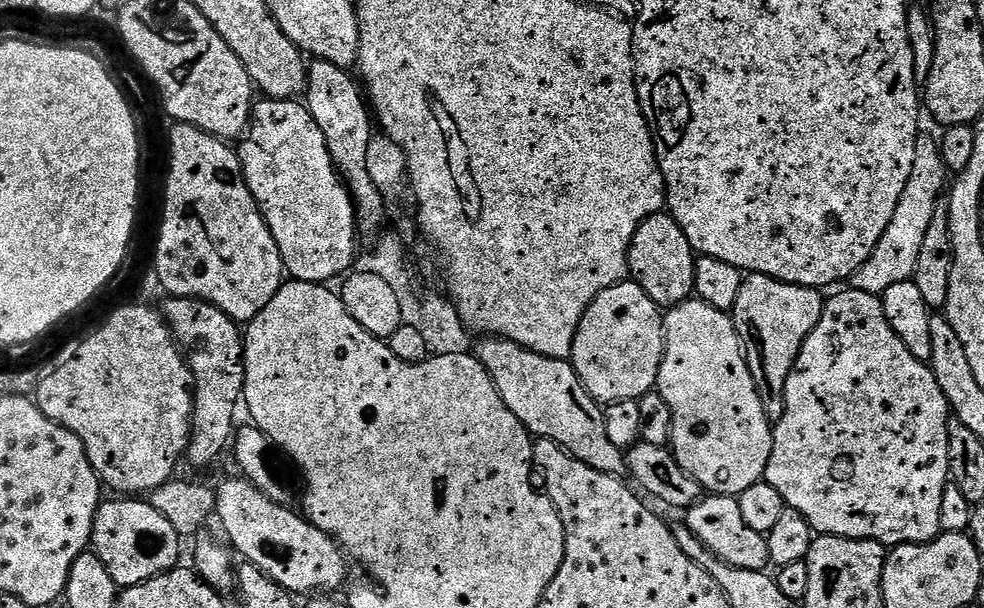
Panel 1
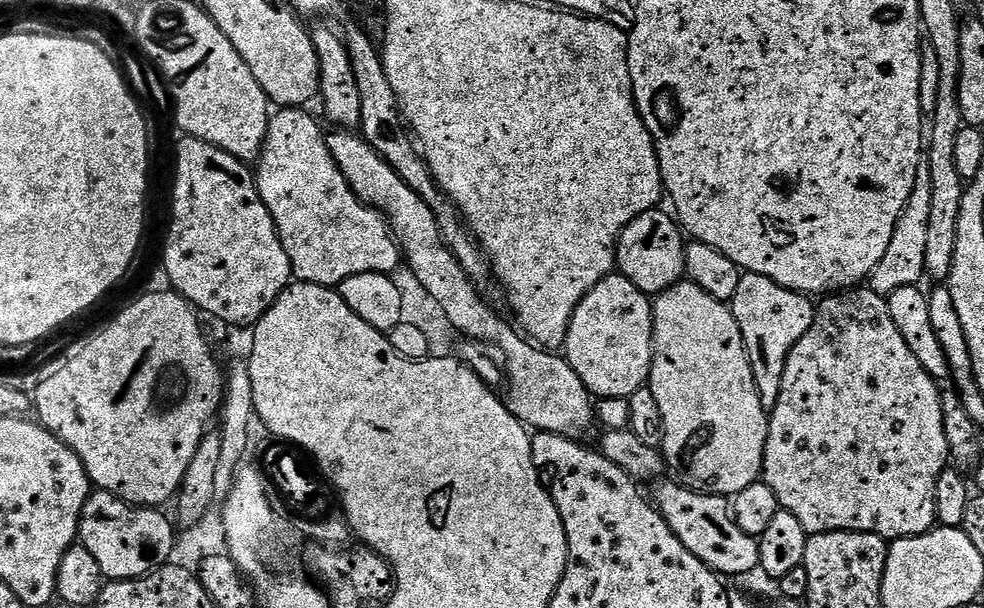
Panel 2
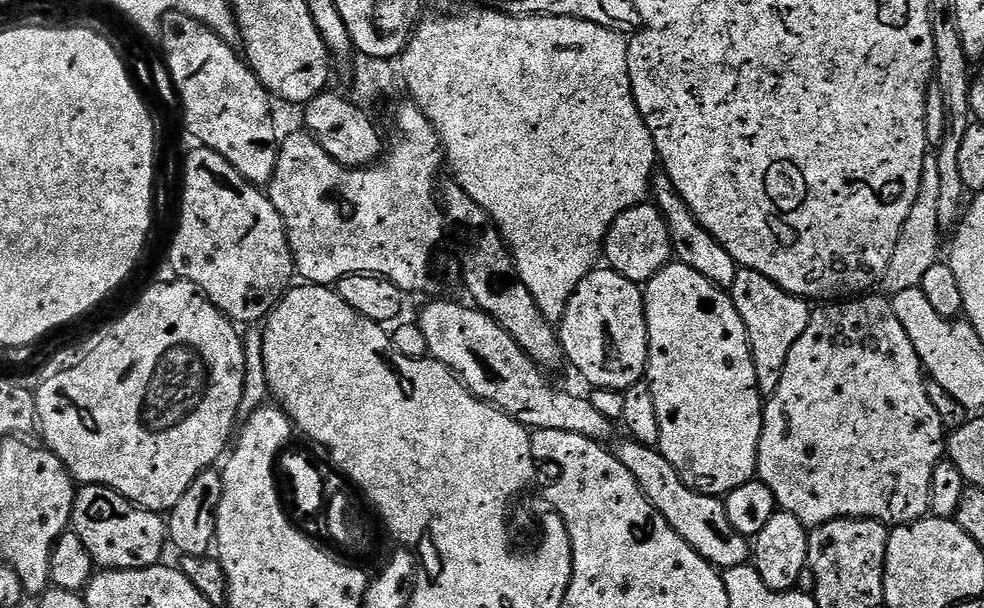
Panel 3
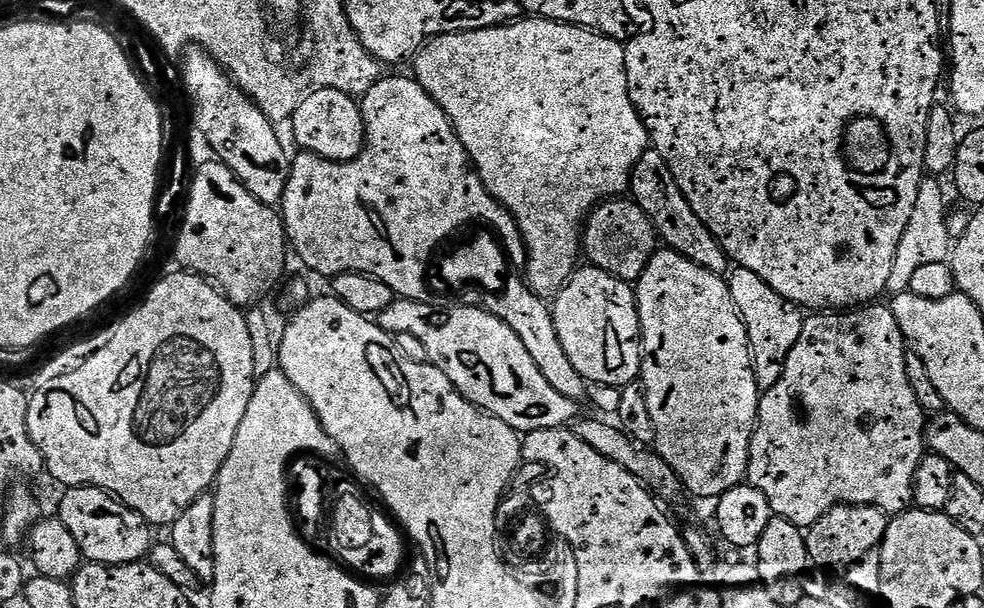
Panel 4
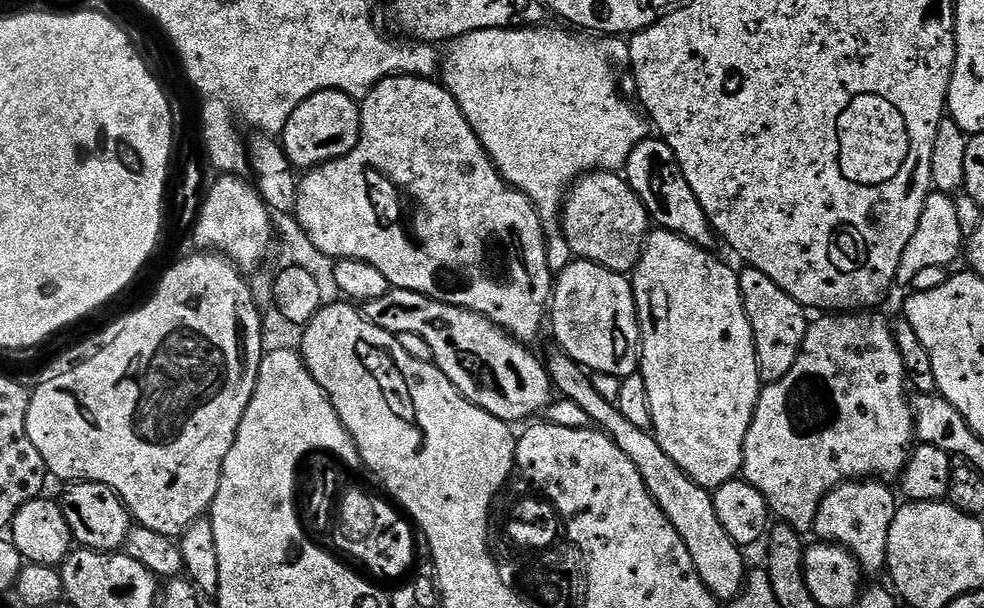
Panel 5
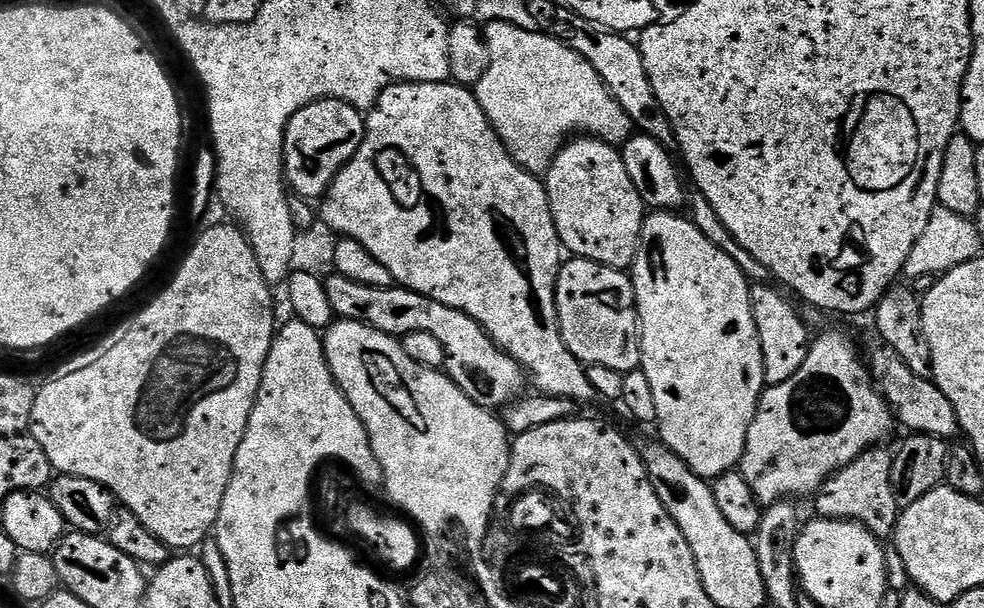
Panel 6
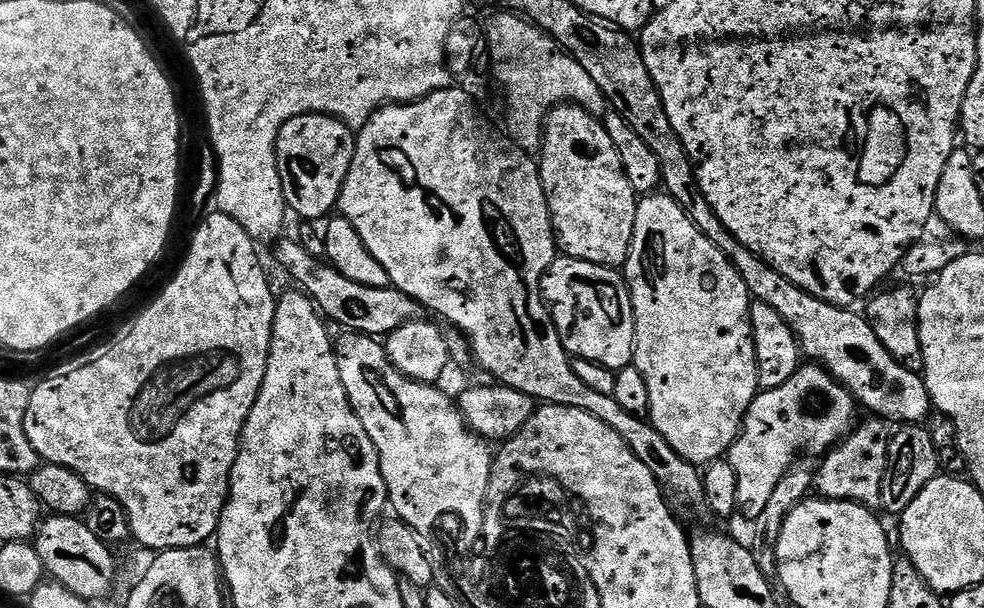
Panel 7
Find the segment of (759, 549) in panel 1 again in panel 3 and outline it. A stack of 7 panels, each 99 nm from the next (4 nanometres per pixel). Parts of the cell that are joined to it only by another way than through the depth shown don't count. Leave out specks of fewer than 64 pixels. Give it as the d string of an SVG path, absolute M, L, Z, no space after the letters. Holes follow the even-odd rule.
M624 438L614 454L644 491L645 498L666 518L666 522L687 544L692 547L707 564L717 570L733 568L739 564L749 563L750 540L749 537L738 534L734 526L730 526L730 518L726 518L724 500L715 496L703 496L693 488L681 484L680 476L666 462L666 458L656 448L647 448L631 438Z

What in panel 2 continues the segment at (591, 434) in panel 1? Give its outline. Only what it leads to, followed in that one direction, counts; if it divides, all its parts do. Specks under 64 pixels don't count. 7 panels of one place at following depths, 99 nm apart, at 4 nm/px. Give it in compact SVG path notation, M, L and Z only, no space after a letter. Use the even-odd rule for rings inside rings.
M332 130L332 133L330 131L327 133L326 139L338 170L342 170L342 174L354 190L354 194L363 204L367 204L369 208L374 208L384 215L392 230L392 235L396 238L396 243L400 245L406 268L413 272L419 282L426 286L427 293L438 302L439 306L442 306L453 329L457 333L462 332L469 341L483 342L488 346L496 344L497 350L504 355L502 372L506 377L506 384L508 380L506 403L512 413L519 420L523 420L529 429L536 432L553 432L559 436L568 436L571 440L580 440L592 427L597 427L594 397L582 382L582 378L578 378L578 374L568 365L568 361L563 355L537 346L531 339L521 335L515 327L512 329L490 305L484 304L479 290L476 289L479 287L468 277L466 270L462 270L458 258L454 258L451 250L445 246L442 234L438 230L438 222L434 218L434 210L430 210L430 206L426 206L426 202L422 202L422 198L418 198L418 194L414 194L414 190L410 190L410 186L406 186L406 182L402 182L402 178L398 178L398 174L366 143L363 136L352 130Z

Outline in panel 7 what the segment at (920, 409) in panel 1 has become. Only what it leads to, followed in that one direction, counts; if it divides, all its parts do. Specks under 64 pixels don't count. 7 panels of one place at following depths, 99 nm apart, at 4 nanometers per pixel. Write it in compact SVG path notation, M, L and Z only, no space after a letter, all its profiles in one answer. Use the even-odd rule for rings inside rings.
M811 362L801 366L790 378L790 382L761 391L744 415L744 427L740 429L740 434L732 443L726 457L728 463L734 466L734 474L738 478L736 507L739 515L744 515L748 522L756 521L765 509L775 486L801 459L799 456L803 452L809 452L815 458L820 458L831 452L857 423L856 411L858 405L854 397L829 372Z

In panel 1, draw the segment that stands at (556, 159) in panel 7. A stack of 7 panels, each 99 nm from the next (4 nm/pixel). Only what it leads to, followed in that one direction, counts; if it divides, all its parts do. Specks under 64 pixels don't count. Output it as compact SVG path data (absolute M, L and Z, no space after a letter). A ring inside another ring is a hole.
M667 211L655 212L638 226L628 247L628 270L631 279L661 310L675 308L696 291L697 253L693 252L682 226Z

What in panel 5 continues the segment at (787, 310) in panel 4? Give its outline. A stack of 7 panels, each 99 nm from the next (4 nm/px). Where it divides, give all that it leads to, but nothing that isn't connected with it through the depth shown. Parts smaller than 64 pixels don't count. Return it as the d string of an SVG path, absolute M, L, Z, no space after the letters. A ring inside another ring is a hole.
M751 266L743 270L745 272L739 273L740 293L754 334L760 383L767 386L790 374L800 353L800 347L804 345L804 336L808 332L810 320L809 317L804 317L806 315L804 305L790 298L790 294L786 294L786 290L778 287L766 274Z

